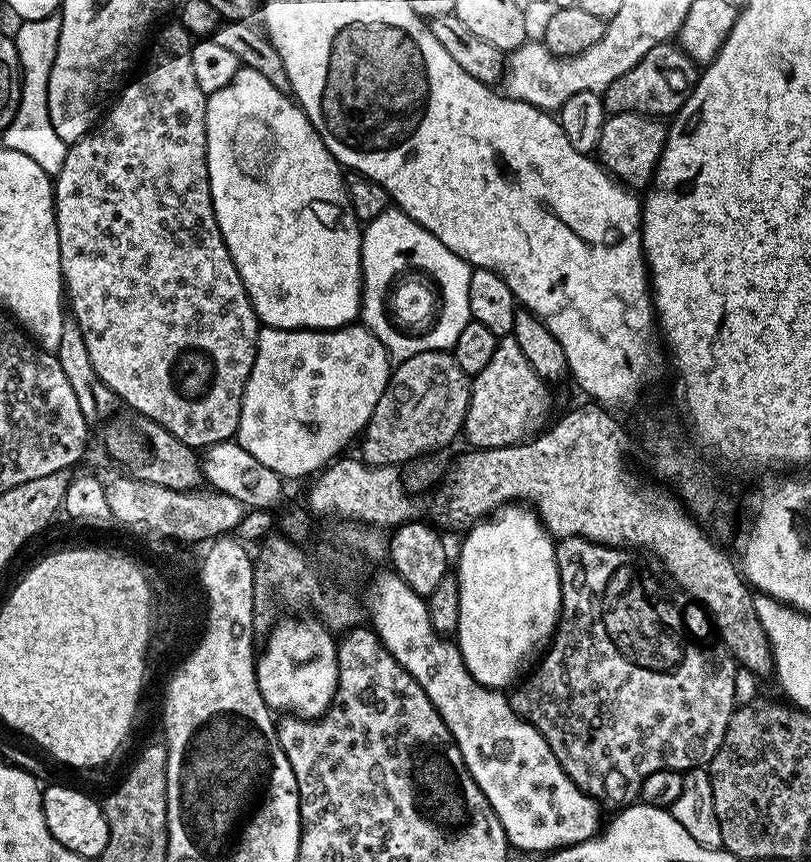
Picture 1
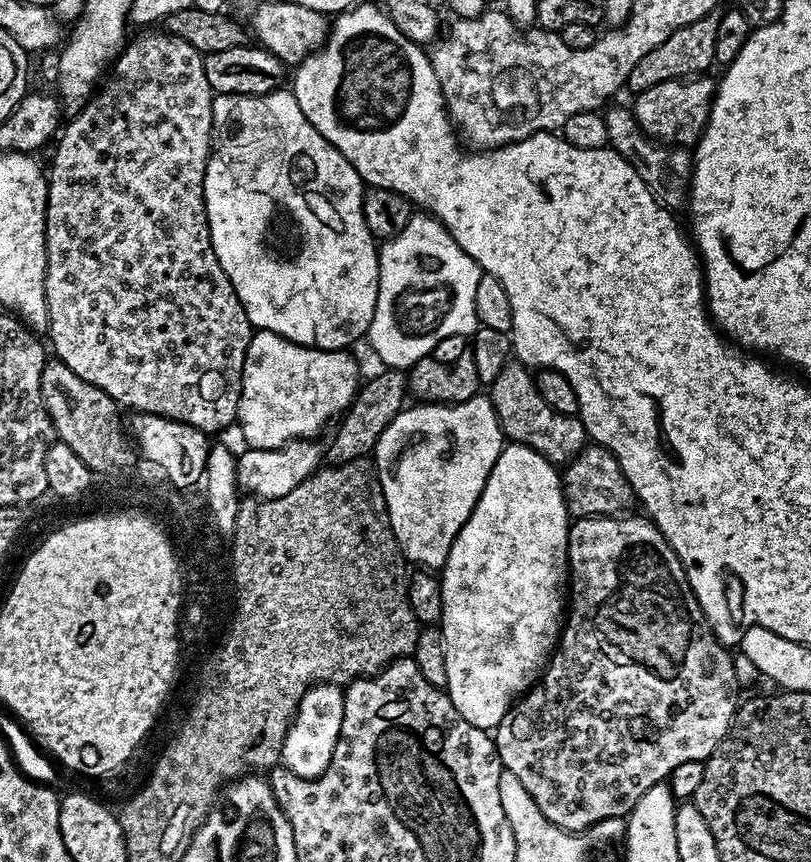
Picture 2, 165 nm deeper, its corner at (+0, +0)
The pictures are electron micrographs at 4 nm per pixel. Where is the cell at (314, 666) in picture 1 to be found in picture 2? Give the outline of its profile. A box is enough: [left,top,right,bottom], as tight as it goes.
[280,685,344,780]

